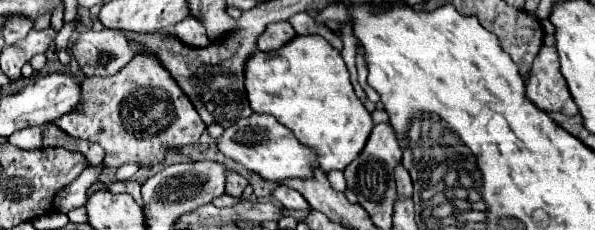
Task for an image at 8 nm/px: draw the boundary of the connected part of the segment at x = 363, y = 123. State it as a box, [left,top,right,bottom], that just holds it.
[245,34,373,172]

